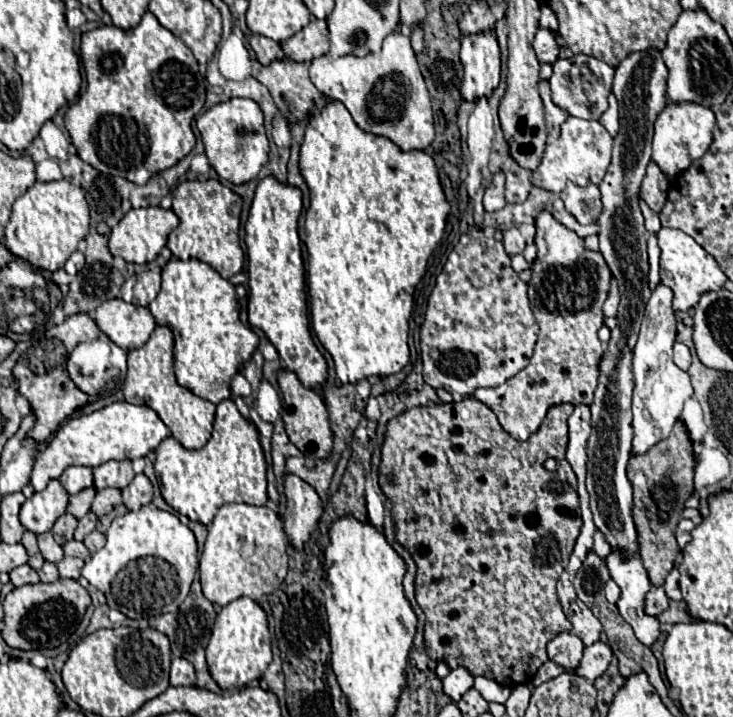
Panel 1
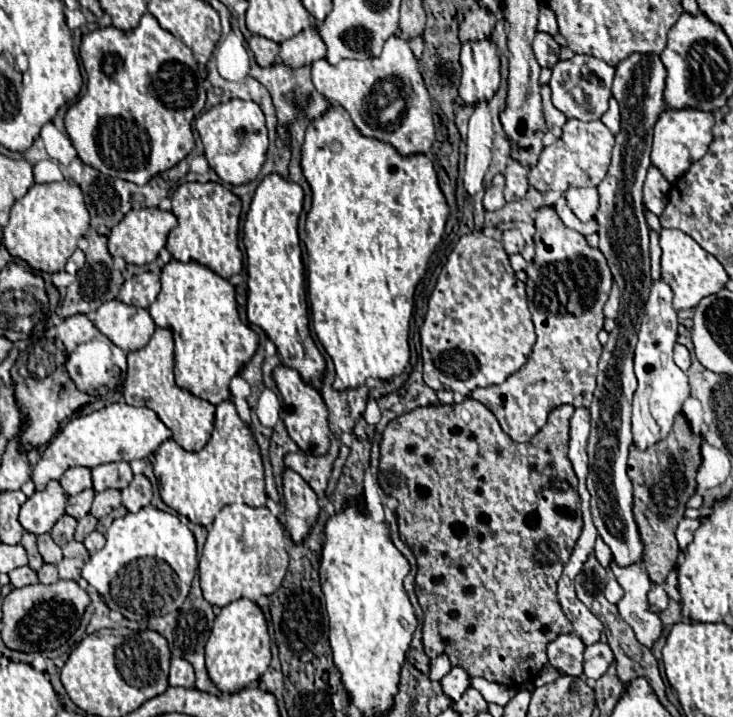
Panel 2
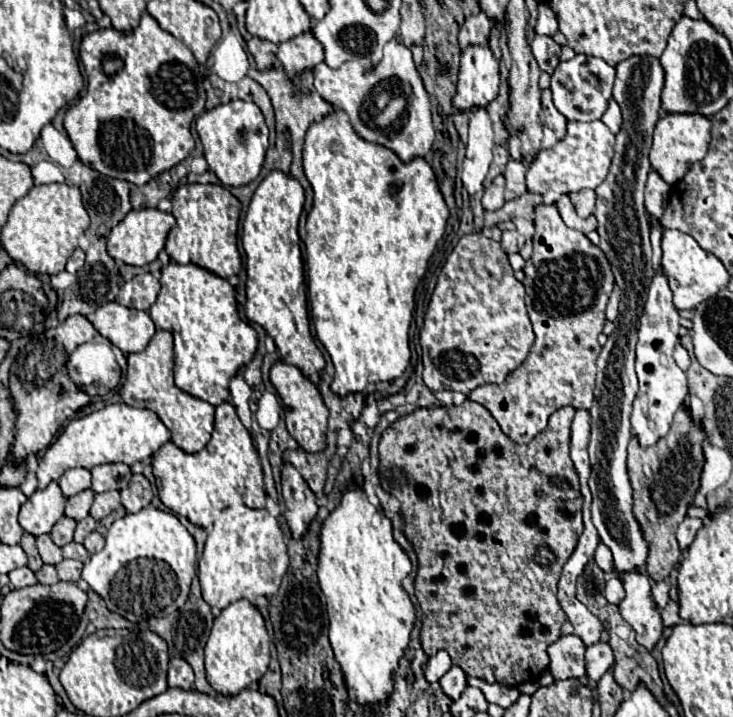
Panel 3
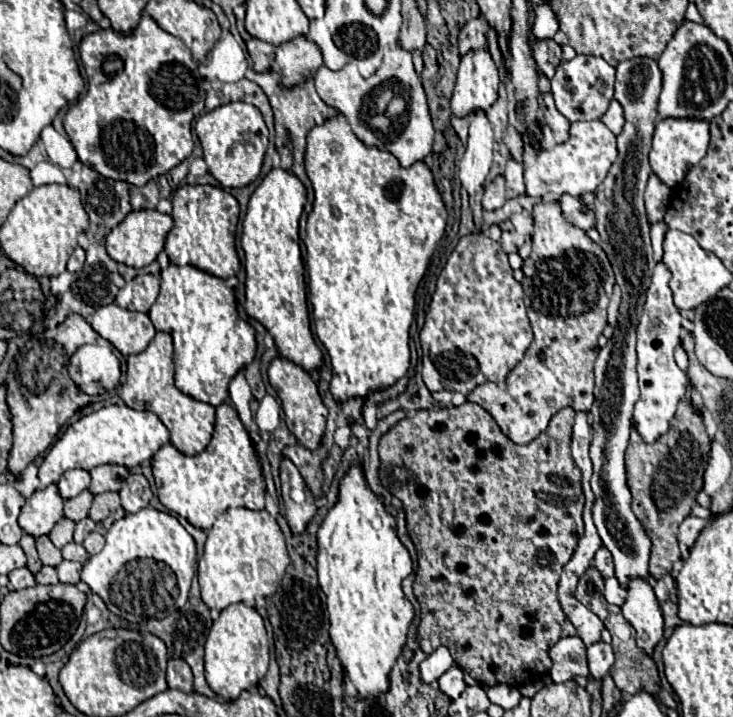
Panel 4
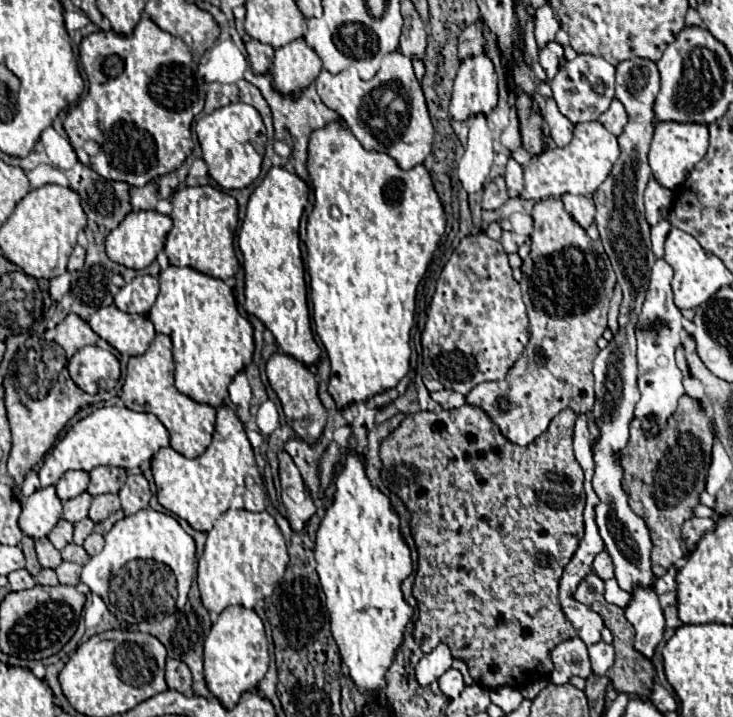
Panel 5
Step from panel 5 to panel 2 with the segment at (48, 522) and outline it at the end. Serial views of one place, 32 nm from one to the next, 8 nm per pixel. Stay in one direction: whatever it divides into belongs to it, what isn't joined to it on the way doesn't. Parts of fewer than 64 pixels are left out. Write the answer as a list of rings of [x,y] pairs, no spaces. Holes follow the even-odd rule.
[[[54,480],[44,490],[34,492],[20,510],[20,524],[32,534],[46,534],[52,530],[58,518],[64,516],[68,496]]]

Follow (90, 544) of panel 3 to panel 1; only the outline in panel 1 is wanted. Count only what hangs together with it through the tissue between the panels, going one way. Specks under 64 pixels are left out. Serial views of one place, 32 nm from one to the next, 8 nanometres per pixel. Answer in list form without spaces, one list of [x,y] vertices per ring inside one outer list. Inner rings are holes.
[[[94,530],[94,532],[90,532],[86,538],[84,538],[84,546],[94,554],[96,550],[100,550],[102,546],[104,546],[104,542],[106,542],[106,538],[104,538],[104,534],[100,534],[98,530]]]

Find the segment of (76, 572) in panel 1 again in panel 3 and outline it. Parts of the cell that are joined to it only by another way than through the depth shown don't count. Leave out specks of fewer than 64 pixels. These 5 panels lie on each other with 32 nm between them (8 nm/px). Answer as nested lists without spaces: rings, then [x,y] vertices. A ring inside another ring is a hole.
[[[62,560],[58,566],[58,578],[64,582],[78,582],[80,572],[82,572],[82,562],[80,560]]]

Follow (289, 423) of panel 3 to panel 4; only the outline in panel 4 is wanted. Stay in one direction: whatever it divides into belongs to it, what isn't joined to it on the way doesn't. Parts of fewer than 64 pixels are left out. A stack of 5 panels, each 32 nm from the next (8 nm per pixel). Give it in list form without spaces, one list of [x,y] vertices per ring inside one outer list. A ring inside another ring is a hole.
[[[276,356],[270,362],[270,366],[268,366],[268,378],[270,378],[270,384],[274,386],[280,402],[282,402],[282,410],[286,414],[286,424],[288,424],[290,432],[306,448],[310,448],[310,450],[318,448],[318,444],[320,444],[320,440],[324,436],[328,410],[326,410],[326,406],[320,400],[320,394],[318,394],[314,378],[302,366],[286,360],[284,356]]]

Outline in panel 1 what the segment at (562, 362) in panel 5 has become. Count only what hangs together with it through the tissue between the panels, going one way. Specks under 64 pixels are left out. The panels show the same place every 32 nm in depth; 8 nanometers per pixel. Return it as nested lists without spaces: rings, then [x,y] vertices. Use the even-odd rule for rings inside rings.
[[[542,210],[536,216],[536,248],[538,256],[532,264],[534,276],[528,282],[528,300],[530,308],[534,312],[534,318],[538,322],[538,342],[534,346],[534,354],[526,368],[522,368],[514,378],[508,378],[504,384],[494,388],[478,388],[474,392],[474,398],[486,404],[498,418],[500,426],[514,438],[514,440],[528,440],[544,422],[548,410],[552,406],[570,402],[574,406],[586,404],[590,406],[596,390],[596,378],[598,378],[598,362],[602,358],[602,344],[598,340],[598,330],[604,324],[602,304],[608,298],[610,290],[610,268],[606,266],[606,260],[598,250],[588,250],[584,246],[584,238],[562,226],[552,212]]]

